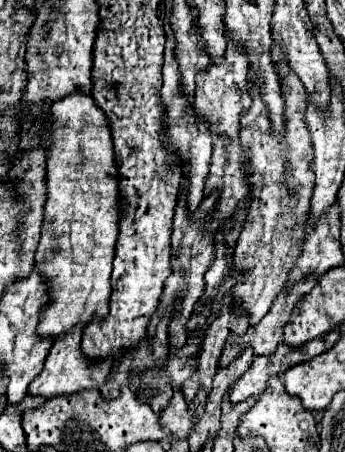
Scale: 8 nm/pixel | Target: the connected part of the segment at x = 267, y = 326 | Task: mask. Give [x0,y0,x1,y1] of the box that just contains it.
[220,278,316,368]

